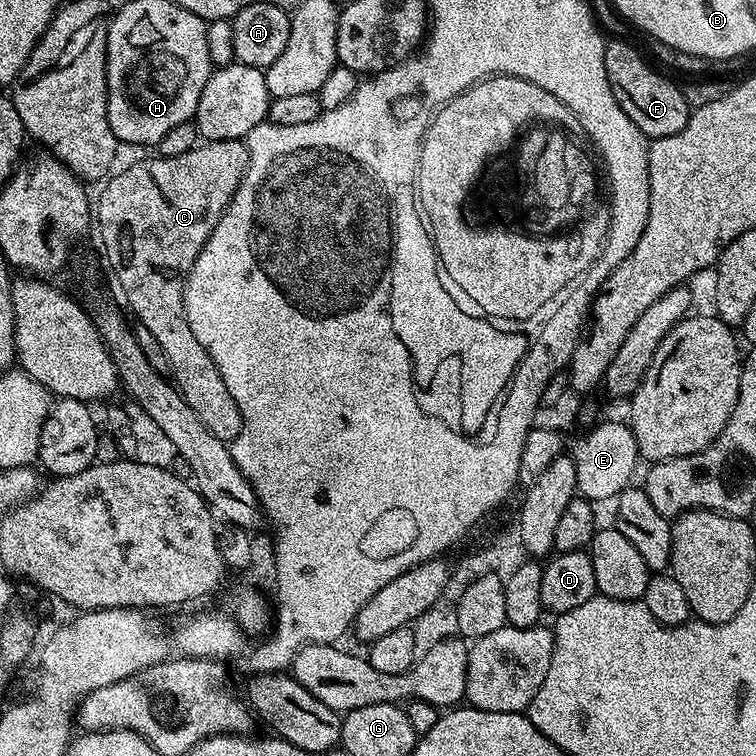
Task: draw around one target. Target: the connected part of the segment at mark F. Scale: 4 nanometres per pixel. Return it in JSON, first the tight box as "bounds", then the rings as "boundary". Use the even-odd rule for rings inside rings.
{"bounds":[604,38,690,138],"boundary":[[[612,38],[604,45],[606,78],[610,82],[610,90],[614,90],[614,98],[618,98],[618,106],[626,110],[630,122],[634,122],[644,136],[655,138],[678,134],[690,115],[683,91],[675,88],[662,73],[655,72],[627,42],[624,38]]]}

